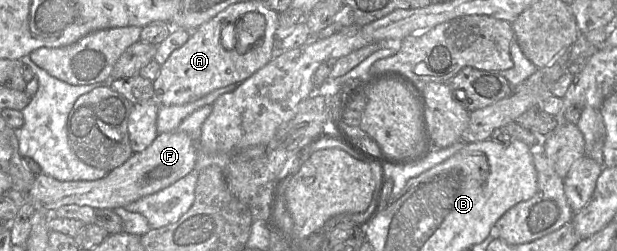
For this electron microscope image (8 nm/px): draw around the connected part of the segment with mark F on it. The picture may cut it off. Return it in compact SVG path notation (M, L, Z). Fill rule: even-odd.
M183 131L160 133L143 151L136 152L121 166L111 170L98 180L60 181L41 173L35 176L33 185L22 201L30 201L47 213L64 205L90 206L94 209L115 209L168 187L194 170L198 146Z

